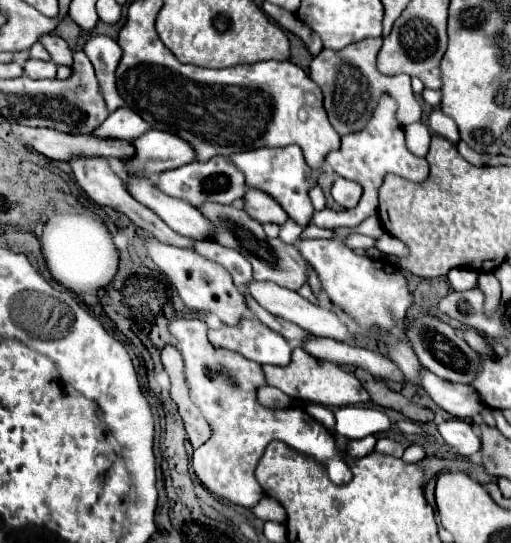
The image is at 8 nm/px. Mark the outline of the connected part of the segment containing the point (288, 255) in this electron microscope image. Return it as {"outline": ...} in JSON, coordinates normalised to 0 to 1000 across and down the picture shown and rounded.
{"outline":[[[399,372],[395,379],[387,379],[387,387],[419,416],[423,446],[431,446],[446,457],[462,457],[493,486],[497,516],[524,516],[524,519],[536,519],[536,523],[544,523],[552,530],[564,530],[564,534],[583,534],[599,519],[603,486],[587,471],[579,453],[556,449],[548,438],[528,442],[517,431],[513,413],[505,405],[493,405],[477,387],[466,387],[458,379],[423,376],[423,372]]]}

